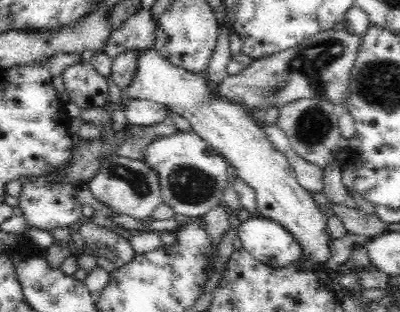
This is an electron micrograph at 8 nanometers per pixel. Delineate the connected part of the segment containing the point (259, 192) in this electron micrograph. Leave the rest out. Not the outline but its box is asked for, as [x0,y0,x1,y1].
[121,50,329,262]

